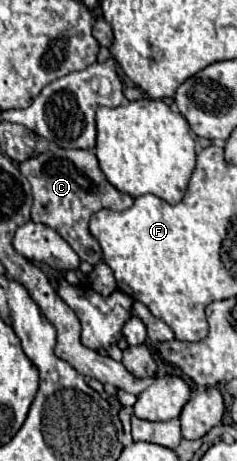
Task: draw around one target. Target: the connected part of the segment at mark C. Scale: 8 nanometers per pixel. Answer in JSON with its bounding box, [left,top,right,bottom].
[19,147,133,265]

